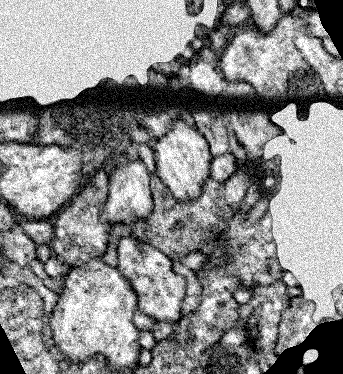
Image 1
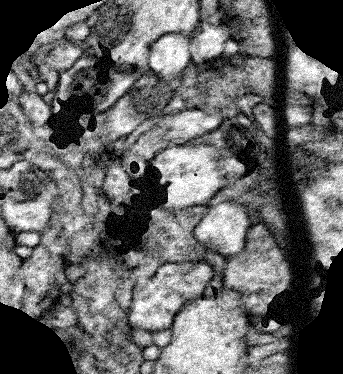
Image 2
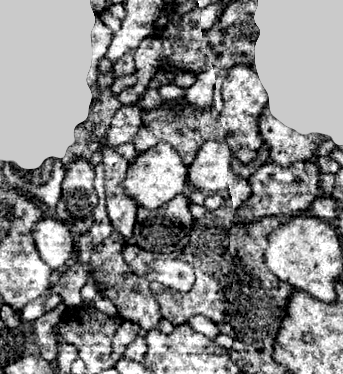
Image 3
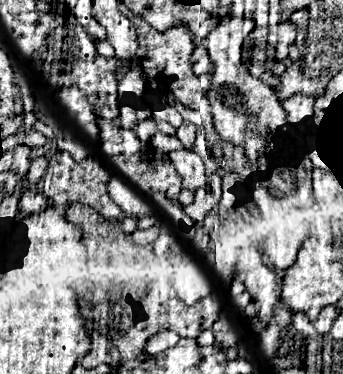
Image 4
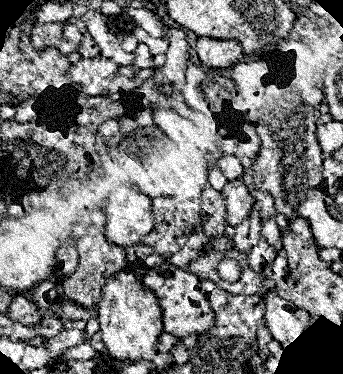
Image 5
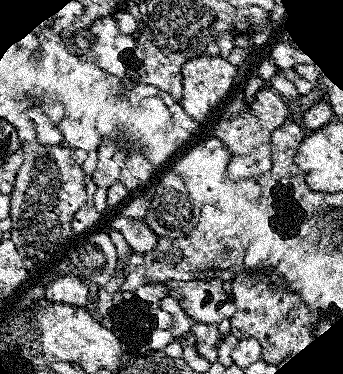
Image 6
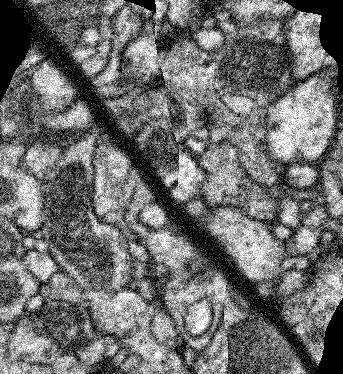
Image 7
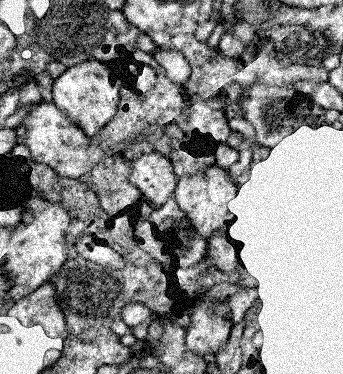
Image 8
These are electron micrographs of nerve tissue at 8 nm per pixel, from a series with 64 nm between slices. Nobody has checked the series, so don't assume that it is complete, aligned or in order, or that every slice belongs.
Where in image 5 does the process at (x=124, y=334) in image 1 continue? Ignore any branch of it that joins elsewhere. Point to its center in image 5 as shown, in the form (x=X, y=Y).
(x=129, y=313)

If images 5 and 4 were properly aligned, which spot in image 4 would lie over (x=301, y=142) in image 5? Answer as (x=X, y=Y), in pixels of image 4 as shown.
(x=270, y=124)

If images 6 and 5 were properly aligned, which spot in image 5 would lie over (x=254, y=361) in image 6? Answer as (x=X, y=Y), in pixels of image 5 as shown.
(x=34, y=28)

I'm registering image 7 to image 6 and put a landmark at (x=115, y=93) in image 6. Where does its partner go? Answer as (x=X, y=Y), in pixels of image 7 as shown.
(x=176, y=352)

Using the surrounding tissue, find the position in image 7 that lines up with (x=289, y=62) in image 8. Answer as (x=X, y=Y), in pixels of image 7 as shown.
(x=77, y=305)

